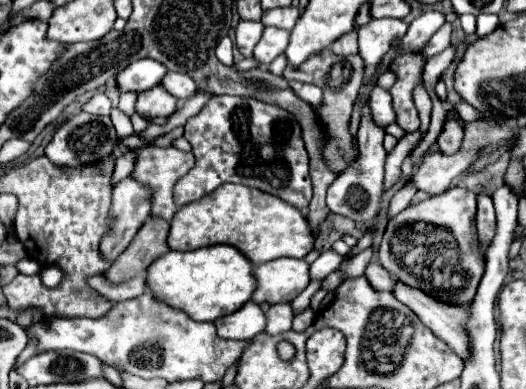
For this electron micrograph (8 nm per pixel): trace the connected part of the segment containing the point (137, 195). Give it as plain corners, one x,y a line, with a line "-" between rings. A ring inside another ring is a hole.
126,176
122,182
114,186
112,194
114,228
102,240
102,252
108,260
118,258
118,254
122,254
128,248
138,228
150,216
150,208
152,192
134,176

